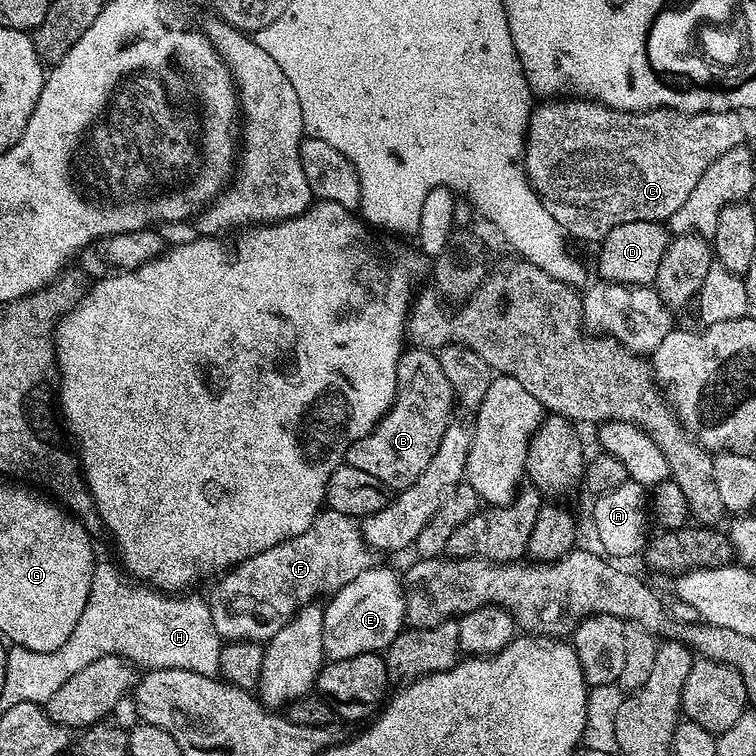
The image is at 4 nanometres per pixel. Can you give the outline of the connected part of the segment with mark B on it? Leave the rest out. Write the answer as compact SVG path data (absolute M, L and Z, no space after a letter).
M405 347L398 362L396 400L367 436L348 445L347 463L368 471L383 482L404 482L422 474L453 419L452 408L452 384L446 374L442 374L439 355L427 348Z

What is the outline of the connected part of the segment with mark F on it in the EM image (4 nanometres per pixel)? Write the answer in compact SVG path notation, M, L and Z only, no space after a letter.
M332 508L322 510L302 534L243 560L215 581L212 593L206 596L214 626L228 642L267 642L305 604L313 603L319 592L335 594L343 584L370 570L372 555L357 517Z

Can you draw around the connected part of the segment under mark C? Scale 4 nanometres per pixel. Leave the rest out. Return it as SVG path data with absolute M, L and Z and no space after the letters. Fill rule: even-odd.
M556 98L548 103L540 102L533 107L532 120L528 123L528 143L523 165L533 188L540 196L540 201L548 207L550 214L554 214L554 218L559 221L560 227L569 237L577 236L580 240L599 242L604 239L606 233L614 230L614 226L626 222L638 222L639 220L666 222L674 214L674 210L678 210L678 206L682 206L682 202L690 198L690 190L698 186L698 178L706 174L706 166L710 166L714 158L722 158L722 154L739 148L745 143L743 120L745 117L739 112L675 112L672 108L653 108L650 112L615 112L612 108L605 108L602 104L589 102L584 98L571 98L572 100L568 101L560 99L564 98ZM560 148L566 148L567 154L557 162L552 176L548 182L544 183L544 152L556 154Z

